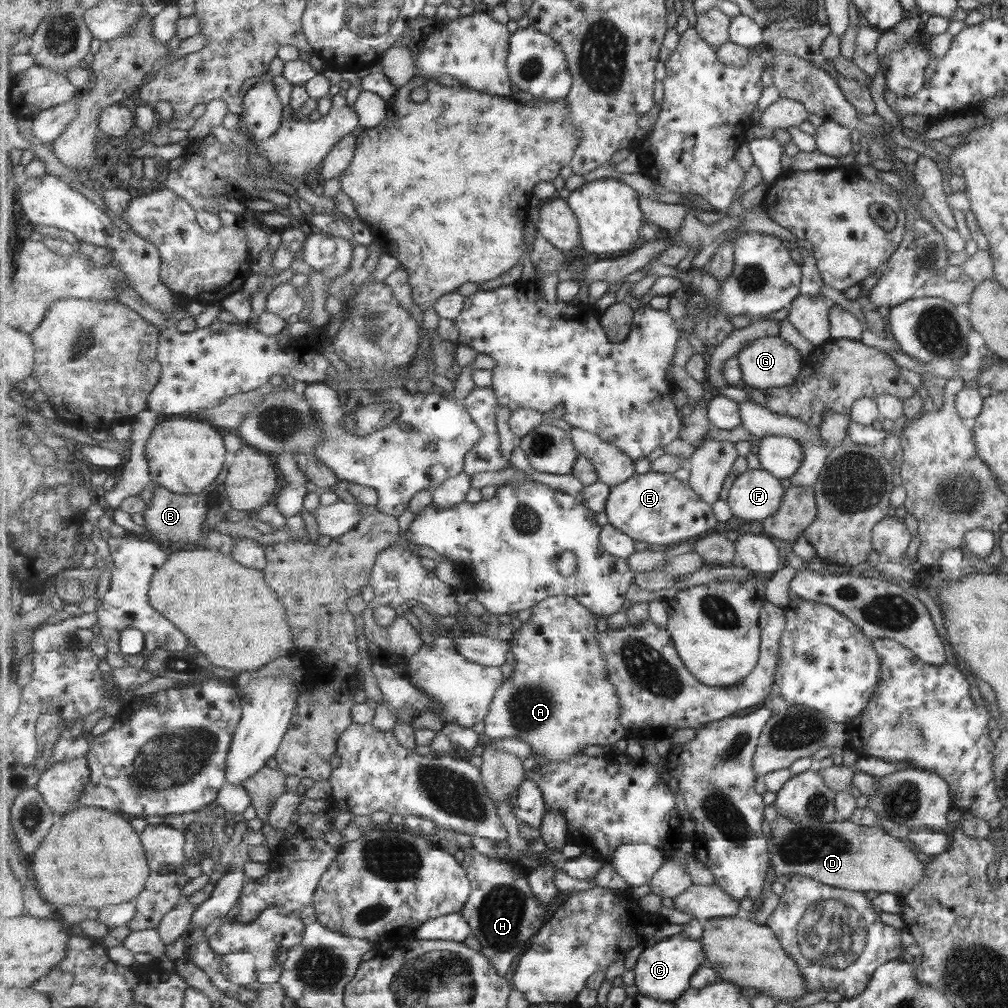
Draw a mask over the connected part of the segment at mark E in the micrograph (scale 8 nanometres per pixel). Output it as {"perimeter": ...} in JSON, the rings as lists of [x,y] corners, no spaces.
{"perimeter":[[[651,470],[636,474],[627,482],[612,487],[606,513],[610,523],[633,540],[656,545],[685,543],[689,538],[707,534],[719,524],[713,506],[691,488],[689,481],[681,481],[672,474]]]}

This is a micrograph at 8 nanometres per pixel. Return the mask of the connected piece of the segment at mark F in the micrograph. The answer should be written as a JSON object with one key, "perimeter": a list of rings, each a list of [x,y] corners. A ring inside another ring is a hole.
{"perimeter":[[[763,468],[749,469],[738,476],[727,501],[735,517],[762,522],[779,512],[785,495],[779,477]]]}

